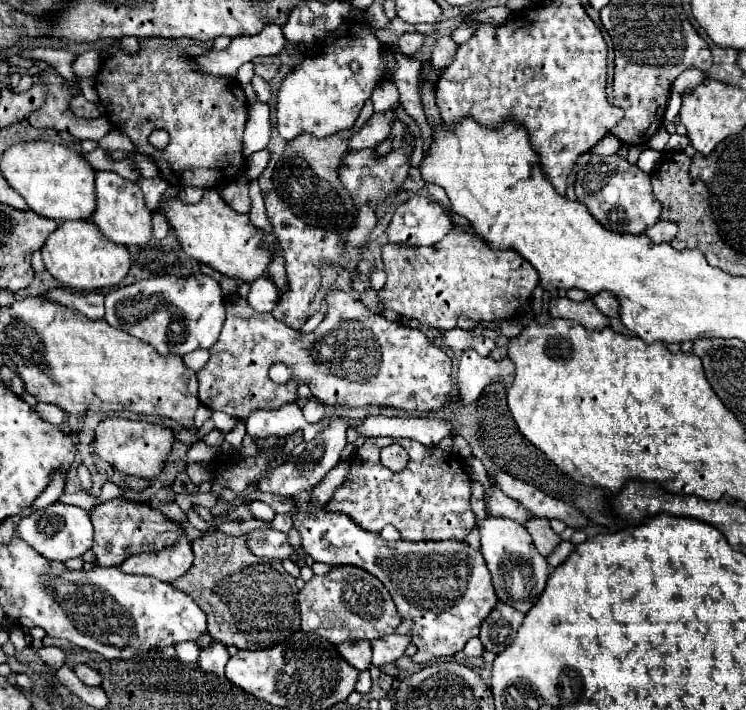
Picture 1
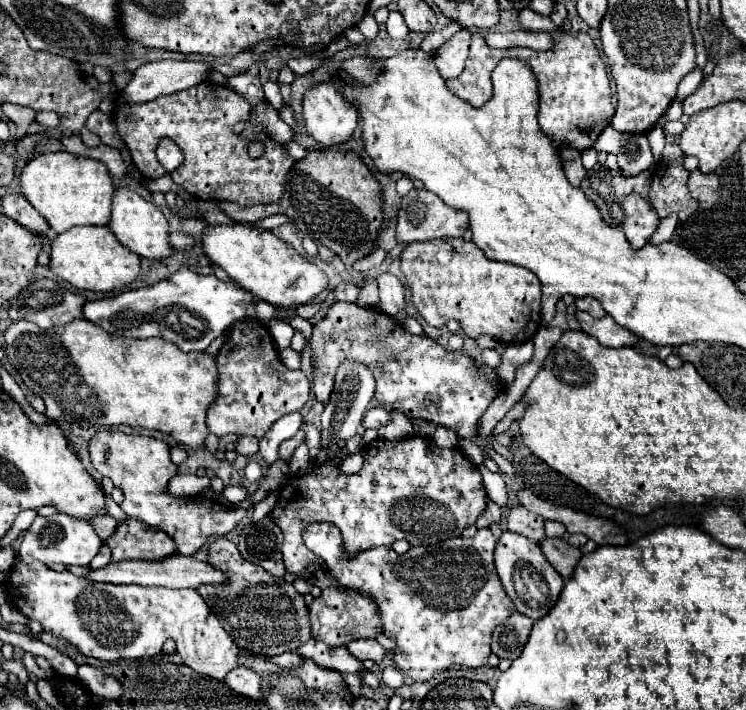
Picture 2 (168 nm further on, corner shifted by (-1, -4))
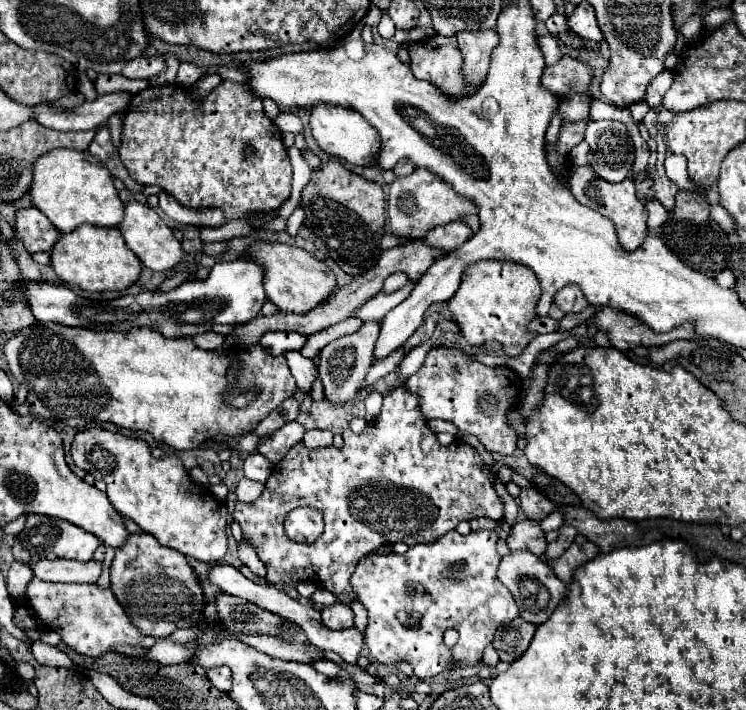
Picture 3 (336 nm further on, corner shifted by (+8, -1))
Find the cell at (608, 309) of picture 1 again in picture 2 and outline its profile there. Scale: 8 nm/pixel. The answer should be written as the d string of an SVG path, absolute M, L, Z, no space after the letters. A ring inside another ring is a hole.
M585 296L585 298L577 298L575 300L575 306L577 310L585 310L589 312L593 318L603 318L607 312L603 312L603 306L599 304L599 300L591 298L591 296Z

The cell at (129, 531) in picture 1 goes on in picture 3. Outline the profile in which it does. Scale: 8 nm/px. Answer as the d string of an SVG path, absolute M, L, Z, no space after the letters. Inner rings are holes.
M148 533L130 535L126 545L116 549L110 579L114 597L142 635L152 635L156 639L168 637L176 629L192 627L204 619L206 599L194 569L182 553L160 545Z

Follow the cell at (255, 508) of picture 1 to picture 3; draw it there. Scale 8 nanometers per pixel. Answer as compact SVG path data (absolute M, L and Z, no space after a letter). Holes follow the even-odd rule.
M98 427L76 433L70 455L76 467L106 483L106 495L120 515L154 535L160 545L204 563L220 561L226 555L226 505L222 501L218 503L210 489L204 493L204 487L192 481L176 455L156 459L146 441Z

